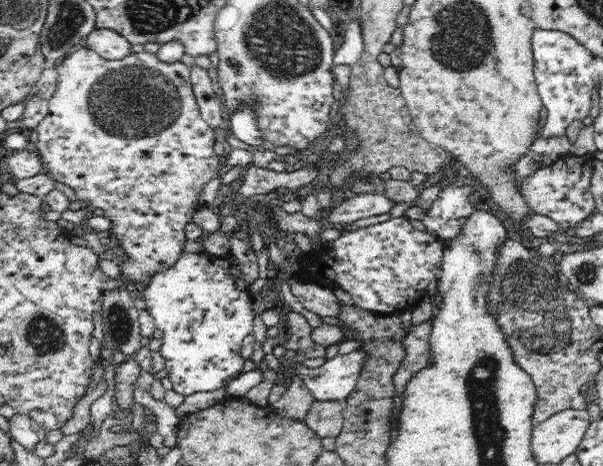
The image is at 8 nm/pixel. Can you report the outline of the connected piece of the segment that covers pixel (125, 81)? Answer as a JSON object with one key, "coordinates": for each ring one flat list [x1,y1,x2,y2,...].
{"coordinates":[[83,47,69,56,65,56,55,65,58,71,58,84,56,92,49,100,49,111,47,116,38,124,35,131,38,134,38,142,35,143,38,148,38,154,46,169,46,174,52,177,55,182,62,182,74,190,75,195,82,201,92,202,100,213,103,213,110,222,112,222,111,232,115,234,118,240,118,247,124,250,127,256,127,262,119,261,119,268,123,277,127,277,132,282,142,282,148,284,154,274,164,272,176,264,183,252,184,243,187,241,185,230,187,224,192,223,194,214,199,210,198,196,202,192,205,184,208,184,216,172,220,169,220,156,216,156,214,143,216,134,201,117,201,112,192,90,189,67,181,61,165,63,158,59,156,53,142,51,130,53,122,60,106,60,97,52]]}

